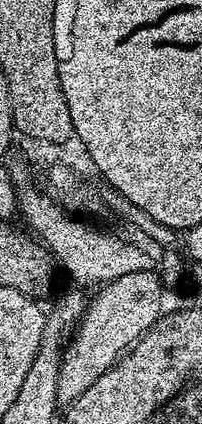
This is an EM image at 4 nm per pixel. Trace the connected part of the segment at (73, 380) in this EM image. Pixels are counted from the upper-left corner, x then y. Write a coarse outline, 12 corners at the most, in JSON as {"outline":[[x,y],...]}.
{"outline":[[149,267],[102,284],[63,349],[77,400],[163,313]]}

